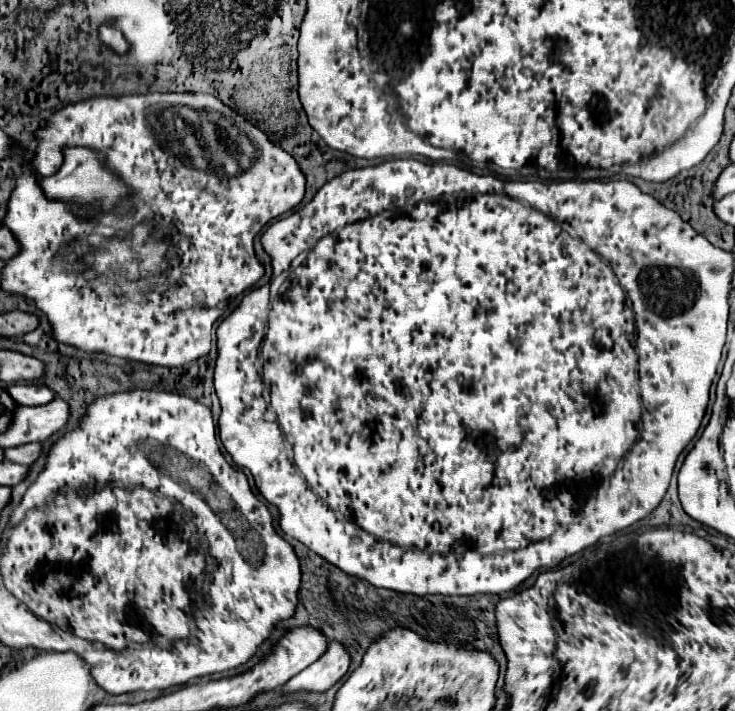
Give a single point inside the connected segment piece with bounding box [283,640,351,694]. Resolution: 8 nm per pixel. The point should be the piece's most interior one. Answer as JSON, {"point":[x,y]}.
{"point":[321,675]}

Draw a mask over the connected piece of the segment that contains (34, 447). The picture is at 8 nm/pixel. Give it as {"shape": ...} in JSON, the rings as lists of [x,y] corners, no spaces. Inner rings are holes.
{"shape":[[[23,444],[17,448],[7,448],[5,450],[5,460],[17,462],[17,464],[25,464],[25,466],[33,466],[35,460],[43,454],[43,446],[41,444]]]}

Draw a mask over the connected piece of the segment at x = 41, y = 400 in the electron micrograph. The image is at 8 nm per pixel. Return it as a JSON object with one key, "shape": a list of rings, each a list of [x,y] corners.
{"shape":[[[39,382],[9,386],[7,392],[11,392],[13,400],[21,406],[43,406],[43,404],[49,404],[51,400],[55,400],[55,392]]]}

